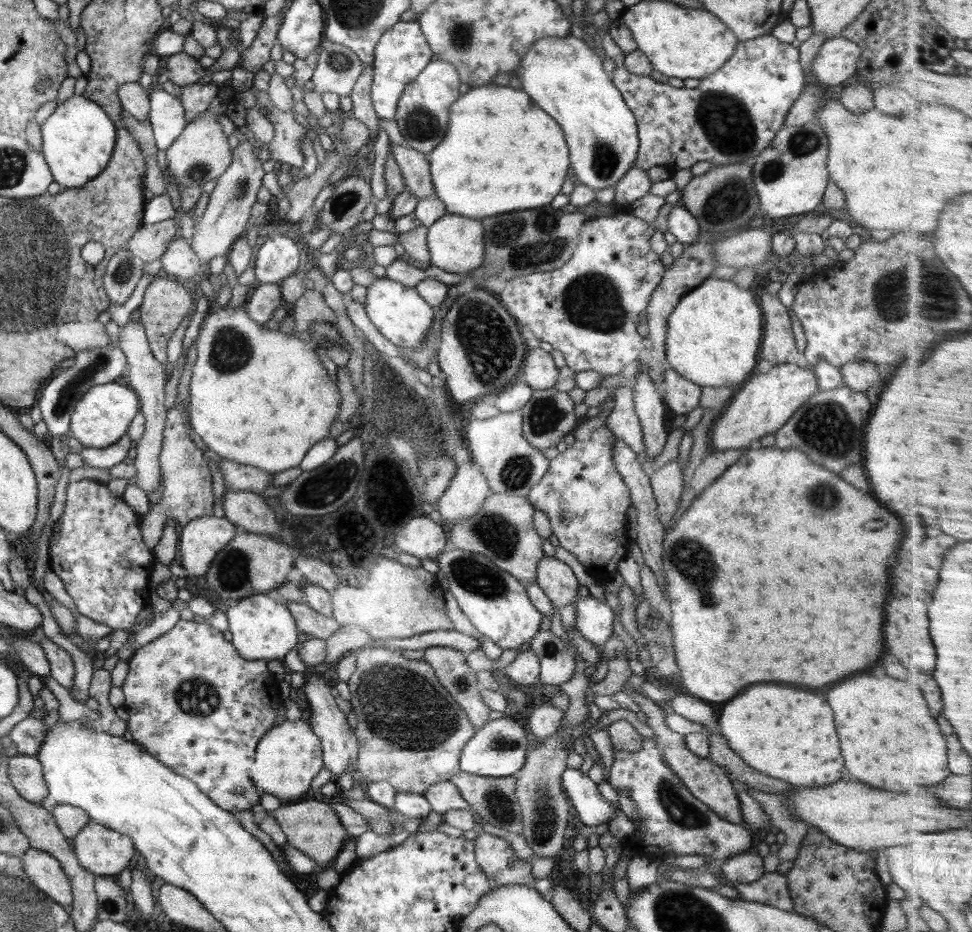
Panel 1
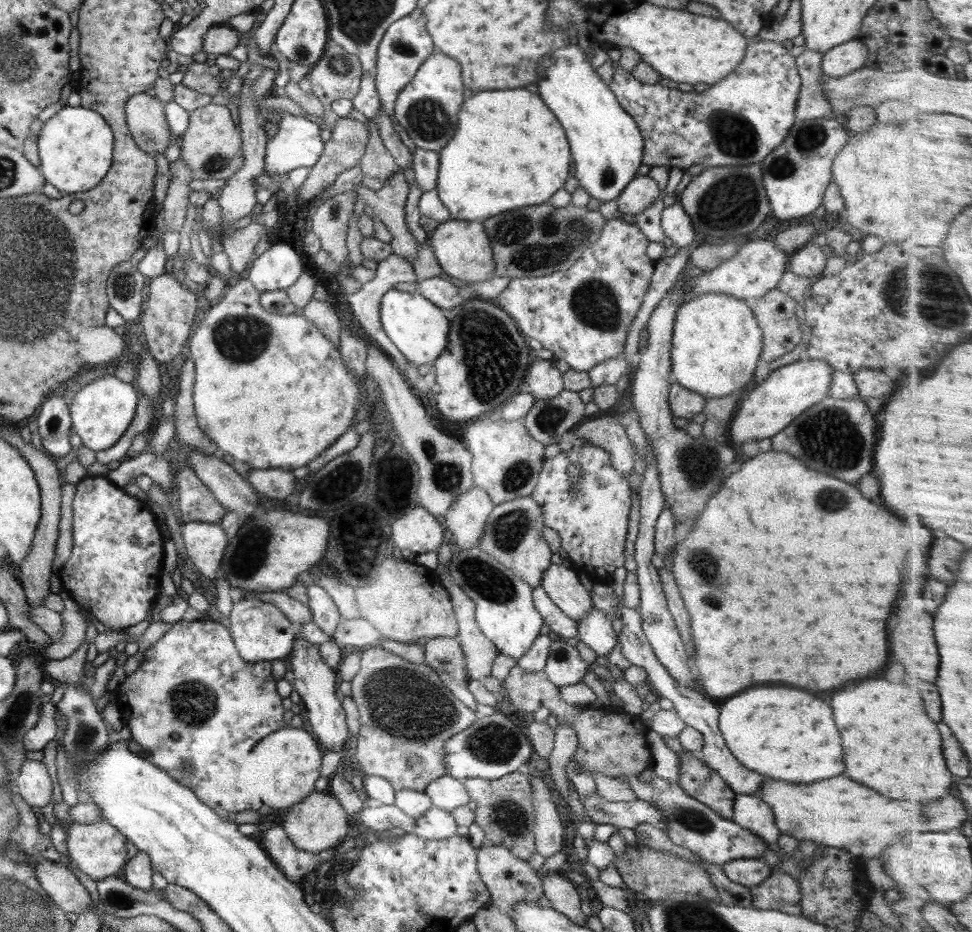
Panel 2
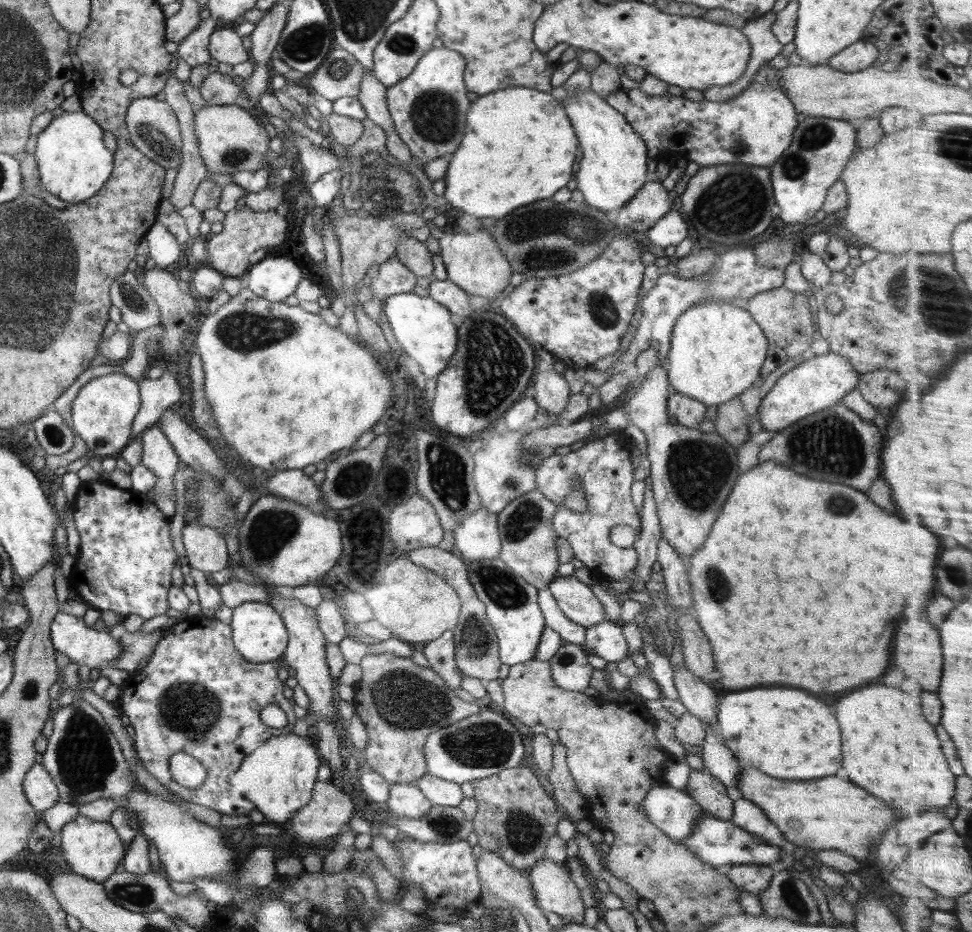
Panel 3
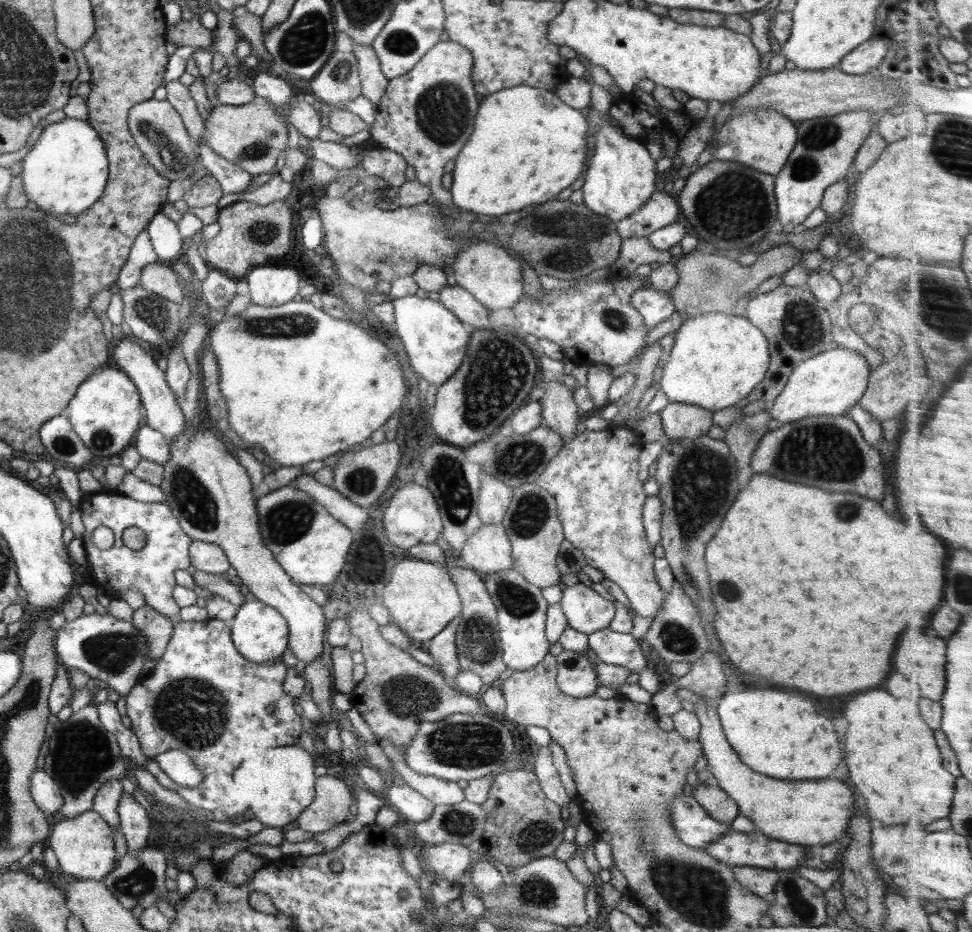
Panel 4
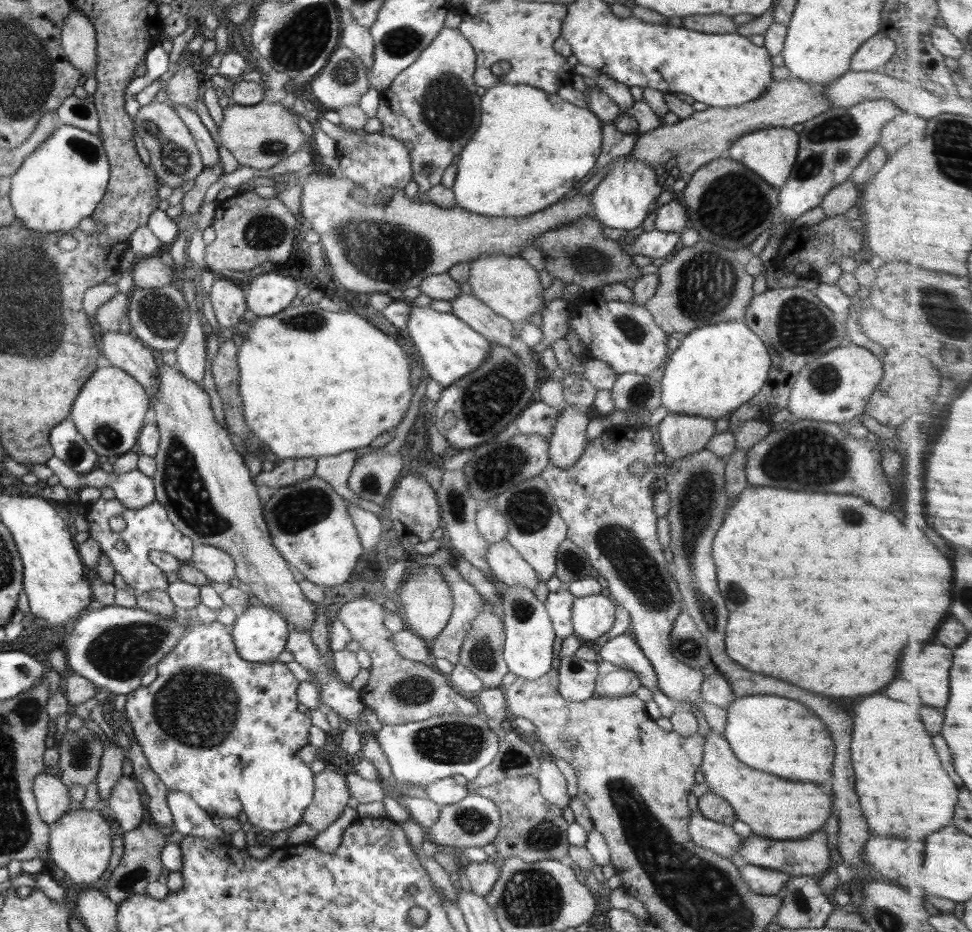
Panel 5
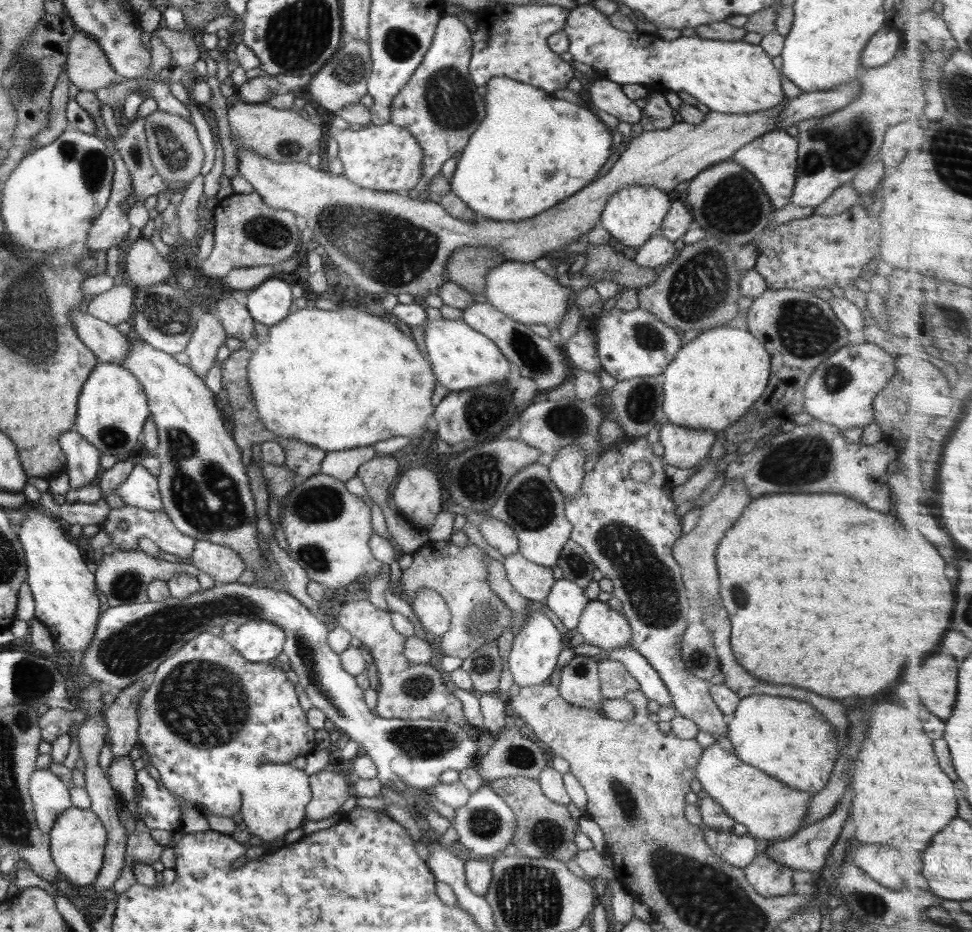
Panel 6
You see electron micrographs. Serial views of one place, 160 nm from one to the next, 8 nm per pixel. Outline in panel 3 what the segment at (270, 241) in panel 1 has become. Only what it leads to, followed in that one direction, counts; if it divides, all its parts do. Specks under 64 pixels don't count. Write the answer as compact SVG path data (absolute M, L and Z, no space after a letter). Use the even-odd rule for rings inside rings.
M275 253L250 266L246 273L248 288L270 302L285 302L303 279L292 258Z

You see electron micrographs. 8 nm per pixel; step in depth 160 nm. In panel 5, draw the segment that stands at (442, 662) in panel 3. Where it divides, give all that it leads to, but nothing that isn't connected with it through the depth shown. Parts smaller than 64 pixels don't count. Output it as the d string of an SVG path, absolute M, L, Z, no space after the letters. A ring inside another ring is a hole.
M454 564L440 566L440 573L444 576L444 581L450 585L454 610L446 627L435 638L431 654L432 658L445 658L454 666L459 660L460 651L465 636L470 632L472 621L478 616L483 597L472 584L462 578Z

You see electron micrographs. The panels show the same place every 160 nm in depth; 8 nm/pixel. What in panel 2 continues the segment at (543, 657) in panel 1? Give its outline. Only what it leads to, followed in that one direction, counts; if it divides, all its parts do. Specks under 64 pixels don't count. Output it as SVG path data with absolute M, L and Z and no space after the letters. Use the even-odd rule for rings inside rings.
M553 641L543 671L551 684L561 688L582 682L587 668L575 646L564 641Z

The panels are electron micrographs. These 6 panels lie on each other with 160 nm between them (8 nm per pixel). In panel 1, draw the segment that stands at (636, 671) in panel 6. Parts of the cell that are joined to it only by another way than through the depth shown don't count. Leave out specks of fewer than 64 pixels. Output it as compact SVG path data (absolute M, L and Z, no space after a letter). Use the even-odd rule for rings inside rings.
M587 595L584 597L578 596L575 601L576 606L576 625L582 636L589 640L590 643L595 644L598 649L602 652L604 643L611 637L613 632L613 622L614 622L614 612L611 610L610 606L606 603L596 599L592 595Z

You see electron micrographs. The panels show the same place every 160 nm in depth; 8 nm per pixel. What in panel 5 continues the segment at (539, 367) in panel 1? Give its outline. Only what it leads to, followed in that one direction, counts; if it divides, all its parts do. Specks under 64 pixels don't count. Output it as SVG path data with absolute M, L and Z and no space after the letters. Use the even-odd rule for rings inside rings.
M565 404L559 409L559 417L552 436L548 439L549 460L558 468L568 468L578 462L587 443L588 416L578 405Z

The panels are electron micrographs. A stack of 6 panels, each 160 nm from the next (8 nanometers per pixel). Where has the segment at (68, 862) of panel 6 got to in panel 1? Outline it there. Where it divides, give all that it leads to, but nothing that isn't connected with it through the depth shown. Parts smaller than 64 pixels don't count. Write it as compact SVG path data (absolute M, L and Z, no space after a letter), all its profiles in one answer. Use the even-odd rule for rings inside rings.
M89 821L73 841L73 851L80 866L98 876L122 872L136 852L130 837L94 821Z

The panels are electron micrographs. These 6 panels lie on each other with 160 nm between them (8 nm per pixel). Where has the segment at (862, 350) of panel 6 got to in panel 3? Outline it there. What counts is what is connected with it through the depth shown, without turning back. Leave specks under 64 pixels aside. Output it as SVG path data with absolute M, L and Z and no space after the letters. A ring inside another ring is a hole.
M828 352L823 355L810 354L804 362L778 378L774 387L761 400L757 414L754 414L754 429L782 430L805 416L822 412L840 404L847 392L857 388L859 375L847 358Z

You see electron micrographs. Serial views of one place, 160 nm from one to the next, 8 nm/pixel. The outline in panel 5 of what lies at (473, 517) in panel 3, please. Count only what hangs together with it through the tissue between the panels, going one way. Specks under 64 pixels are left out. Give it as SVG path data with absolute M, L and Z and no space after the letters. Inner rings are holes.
M507 539L492 545L488 544L486 563L499 585L526 587L532 591L538 587L536 572L522 559Z

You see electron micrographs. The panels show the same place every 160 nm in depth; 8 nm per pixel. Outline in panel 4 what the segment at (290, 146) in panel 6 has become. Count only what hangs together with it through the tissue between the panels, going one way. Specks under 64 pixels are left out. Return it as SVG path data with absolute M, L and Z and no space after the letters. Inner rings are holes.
M249 103L241 106L217 105L204 122L206 144L218 156L253 175L272 172L278 156L287 147L289 132L273 106Z

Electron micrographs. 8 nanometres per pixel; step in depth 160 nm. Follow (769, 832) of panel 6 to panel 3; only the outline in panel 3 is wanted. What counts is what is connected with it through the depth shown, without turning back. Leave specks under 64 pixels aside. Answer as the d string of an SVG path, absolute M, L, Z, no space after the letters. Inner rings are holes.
M685 665L672 666L674 671L674 686L678 690L679 700L686 706L687 711L697 716L703 723L717 722L716 703L720 697L710 684L704 684L698 677L692 675ZM743 768L735 795L757 804L781 830L782 836L797 847L838 849L858 860L866 860L868 854L873 854L870 846L874 844L874 838L878 838L878 832L884 832L892 822L890 808L882 800L836 776L810 782L774 780L756 768Z

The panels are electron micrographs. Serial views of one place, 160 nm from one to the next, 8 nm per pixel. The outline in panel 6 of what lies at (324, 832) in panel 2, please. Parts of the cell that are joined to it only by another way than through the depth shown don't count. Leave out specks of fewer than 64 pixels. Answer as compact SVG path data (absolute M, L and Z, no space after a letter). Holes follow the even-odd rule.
M326 768L309 775L309 783L312 798L305 810L308 820L324 820L344 811L343 806L352 794L350 775Z

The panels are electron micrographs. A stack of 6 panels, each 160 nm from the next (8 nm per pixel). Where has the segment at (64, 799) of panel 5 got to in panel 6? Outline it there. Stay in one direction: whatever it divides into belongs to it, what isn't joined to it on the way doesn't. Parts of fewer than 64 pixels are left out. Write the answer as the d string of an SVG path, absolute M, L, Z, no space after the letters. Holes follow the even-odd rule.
M36 769L29 780L29 793L38 829L49 835L61 812L73 805L68 787L50 769Z

